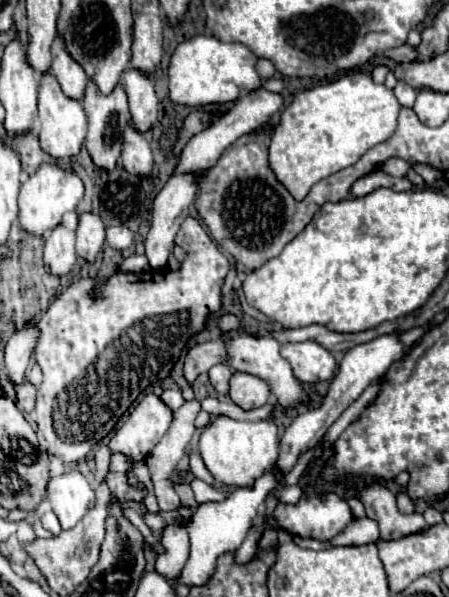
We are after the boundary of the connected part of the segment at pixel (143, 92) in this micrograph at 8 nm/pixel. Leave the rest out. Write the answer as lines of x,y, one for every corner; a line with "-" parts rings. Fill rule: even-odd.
126,70
122,74
122,88
128,94
132,128
140,134
148,132
156,122
158,114
158,98
154,92
154,80
142,74
140,70

